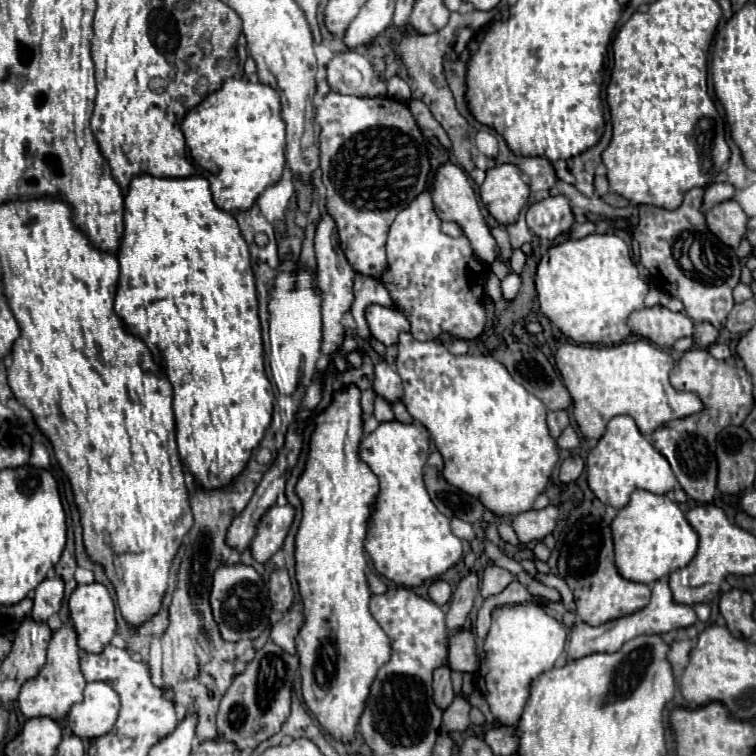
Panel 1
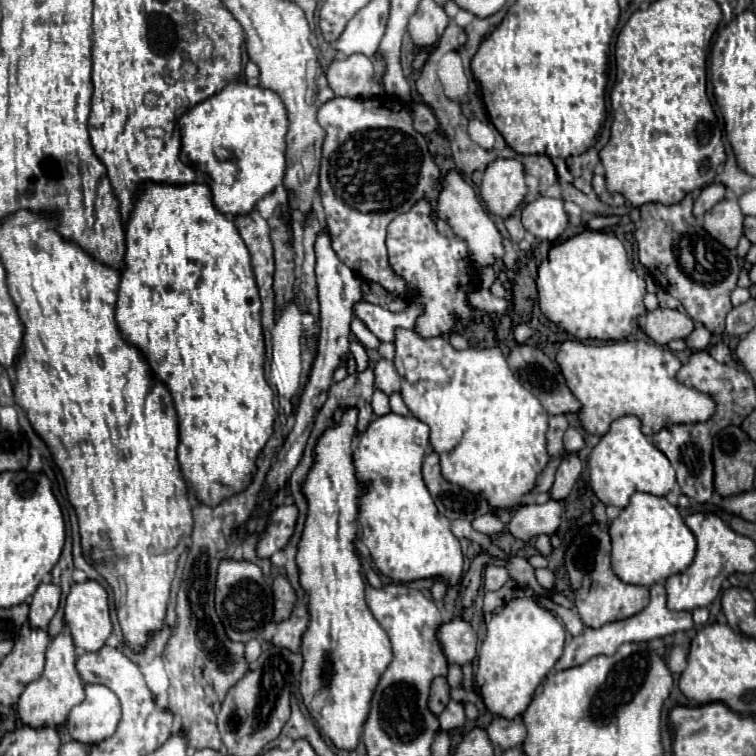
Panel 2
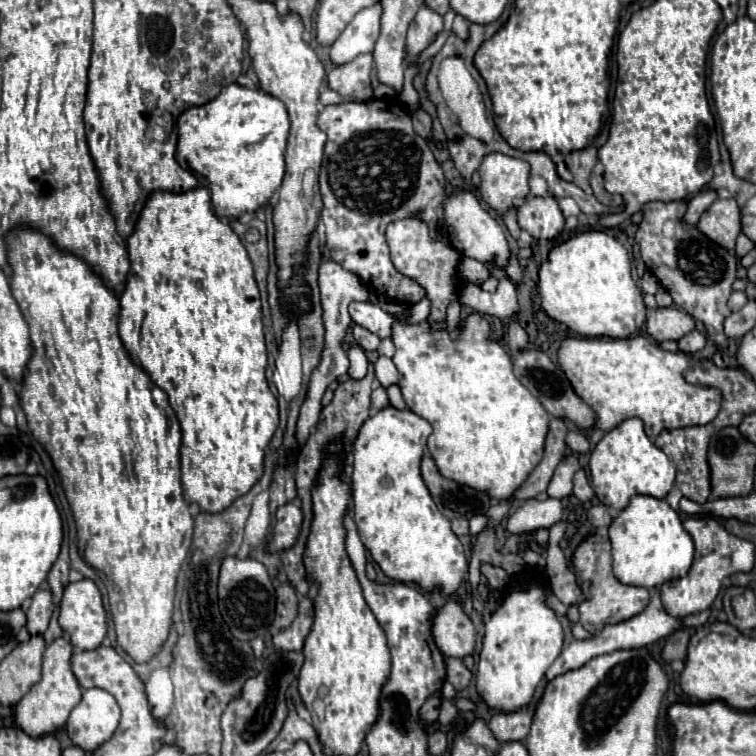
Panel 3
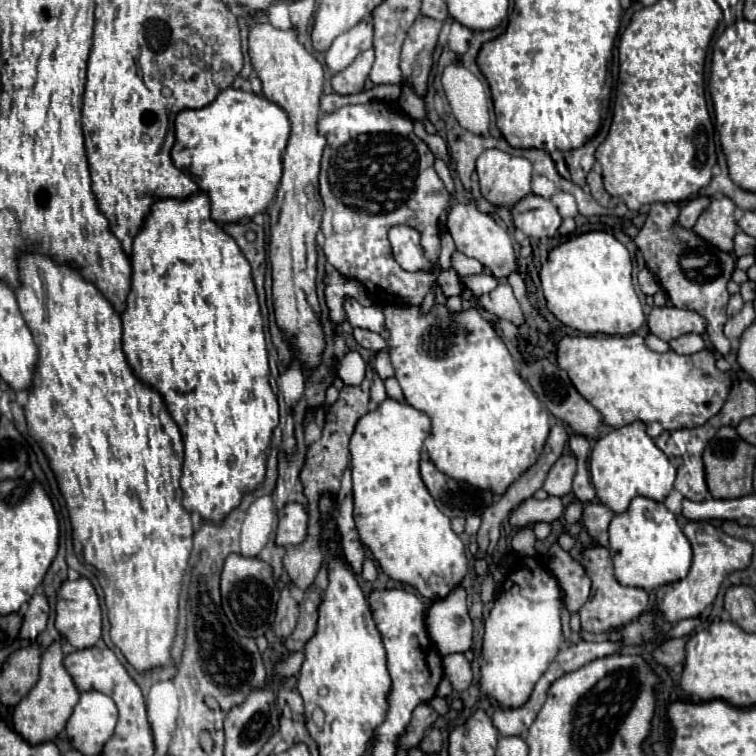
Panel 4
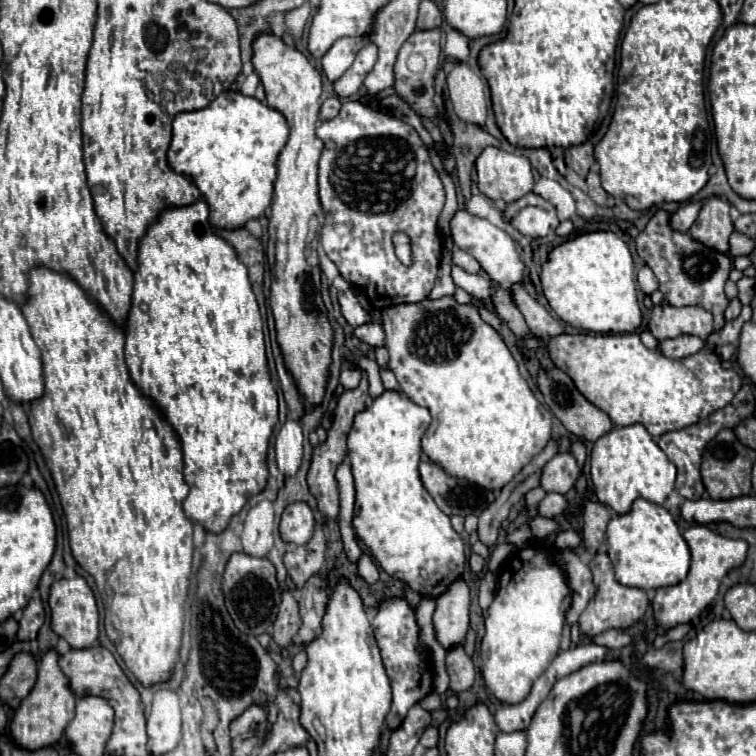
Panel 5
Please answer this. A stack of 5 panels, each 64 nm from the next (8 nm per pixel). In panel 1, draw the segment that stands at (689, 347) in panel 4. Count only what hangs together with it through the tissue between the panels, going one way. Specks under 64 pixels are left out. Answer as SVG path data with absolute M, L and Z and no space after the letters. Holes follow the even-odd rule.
M708 322L694 324L694 336L692 336L692 340L694 340L696 346L708 348L710 344L716 342L716 338L718 338L718 330L712 324L708 324Z

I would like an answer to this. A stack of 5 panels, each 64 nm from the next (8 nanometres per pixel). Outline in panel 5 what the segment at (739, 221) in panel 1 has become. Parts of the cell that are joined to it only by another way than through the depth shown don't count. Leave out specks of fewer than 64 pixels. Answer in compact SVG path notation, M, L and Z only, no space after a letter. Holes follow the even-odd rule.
M716 196L704 200L696 222L688 230L690 236L708 248L714 248L716 252L728 252L728 238L734 232L728 212L728 202L722 202Z

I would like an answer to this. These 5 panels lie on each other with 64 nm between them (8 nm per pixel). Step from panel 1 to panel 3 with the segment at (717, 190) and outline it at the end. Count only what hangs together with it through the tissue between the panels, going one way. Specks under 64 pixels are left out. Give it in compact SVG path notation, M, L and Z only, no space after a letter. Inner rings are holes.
M706 190L706 192L700 192L696 194L690 202L688 202L688 208L686 208L686 214L684 214L684 222L686 224L696 224L698 218L702 216L704 210L708 210L708 206L716 200L716 192L714 190Z

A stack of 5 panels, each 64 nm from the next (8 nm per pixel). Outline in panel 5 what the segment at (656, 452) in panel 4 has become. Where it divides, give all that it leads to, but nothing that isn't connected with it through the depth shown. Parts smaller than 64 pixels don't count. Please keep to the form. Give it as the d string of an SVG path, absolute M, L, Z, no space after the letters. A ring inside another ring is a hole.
M642 424L614 428L600 436L592 448L592 484L596 498L610 506L616 514L626 514L636 498L644 498L654 504L664 504L668 494L674 490L676 466L660 450L656 440L648 434Z

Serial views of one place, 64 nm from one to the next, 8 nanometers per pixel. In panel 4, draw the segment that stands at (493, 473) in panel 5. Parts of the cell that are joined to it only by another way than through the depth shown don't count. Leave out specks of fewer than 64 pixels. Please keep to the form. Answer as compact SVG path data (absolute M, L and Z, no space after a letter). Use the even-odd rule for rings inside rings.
M434 304L432 310L424 314L420 306L386 306L384 318L390 362L404 398L410 406L424 410L432 420L432 430L424 446L434 466L450 478L492 490L494 494L504 494L540 456L550 432L550 412L520 378L502 338L476 308L450 312L446 304Z

